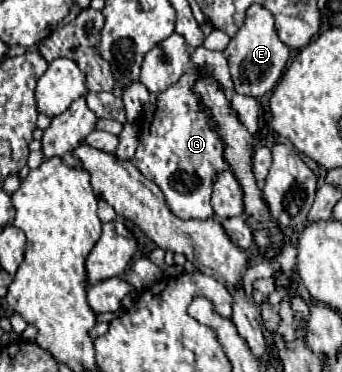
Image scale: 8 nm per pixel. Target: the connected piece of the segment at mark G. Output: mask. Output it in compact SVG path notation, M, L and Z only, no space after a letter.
M198 70L186 72L174 86L152 96L150 106L156 106L156 110L152 120L140 130L140 142L132 158L134 166L148 180L160 186L166 194L166 202L170 202L170 210L174 210L174 214L182 220L214 216L210 206L212 186L218 174L230 168L224 158L226 144L220 138L218 126L214 124L202 98L192 90L198 78L202 78Z

